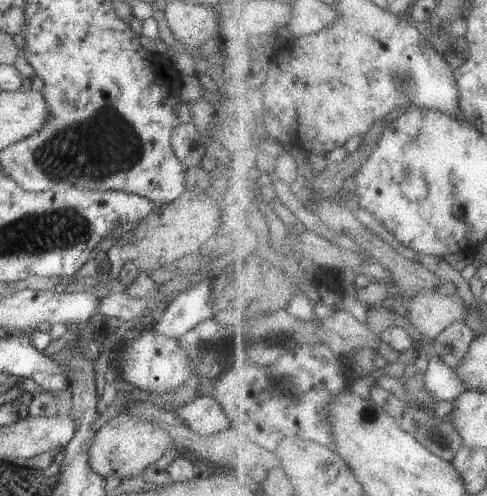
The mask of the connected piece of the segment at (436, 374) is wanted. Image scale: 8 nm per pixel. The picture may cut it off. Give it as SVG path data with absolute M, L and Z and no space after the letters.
M431 354L427 367L427 387L437 400L454 402L467 391L466 382L458 376L456 369L437 354Z

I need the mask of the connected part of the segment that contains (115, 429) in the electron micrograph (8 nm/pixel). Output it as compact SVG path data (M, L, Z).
M122 412L106 422L92 436L92 444L88 448L90 468L105 479L108 477L120 480L135 478L148 466L154 465L170 444L173 444L173 439L163 428L154 426L152 422L148 422L144 418Z

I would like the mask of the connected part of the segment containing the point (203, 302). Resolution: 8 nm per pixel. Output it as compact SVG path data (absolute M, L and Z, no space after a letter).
M214 274L202 280L198 286L192 286L186 292L179 292L174 302L166 307L164 320L153 324L152 331L166 338L179 338L204 320L212 319L215 312L210 306L210 288Z

